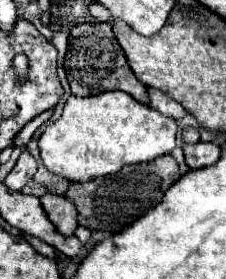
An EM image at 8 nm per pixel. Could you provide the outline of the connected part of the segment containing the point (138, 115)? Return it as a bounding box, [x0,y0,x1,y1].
[39,91,177,183]

